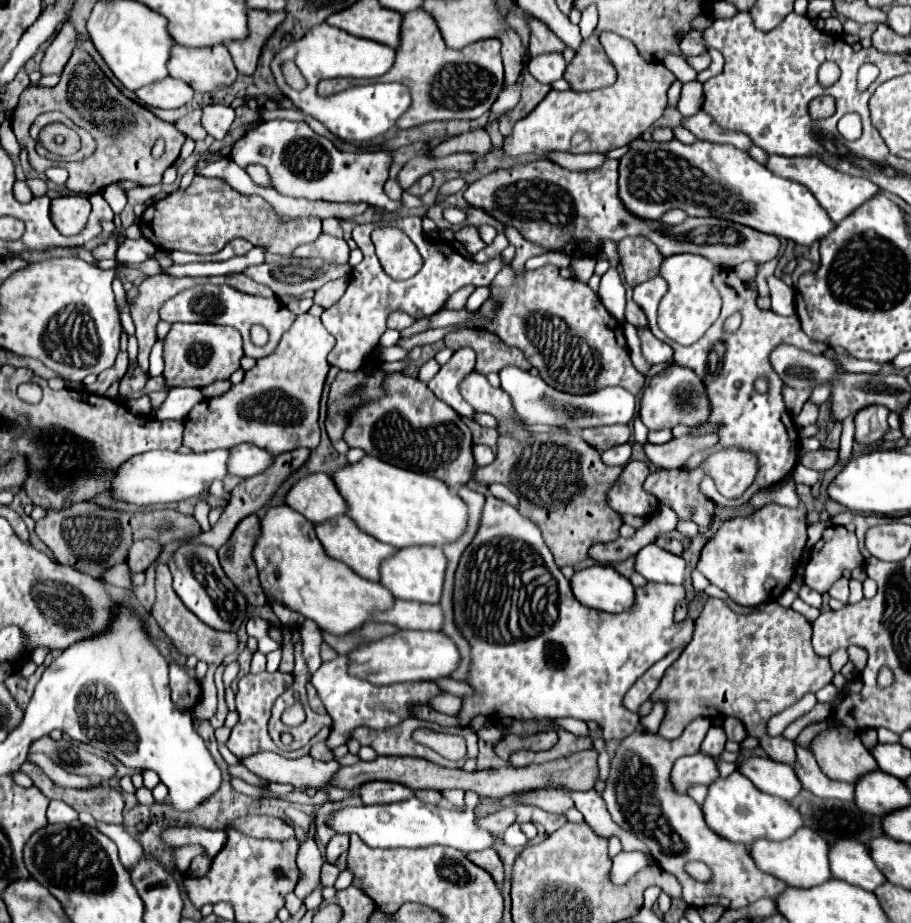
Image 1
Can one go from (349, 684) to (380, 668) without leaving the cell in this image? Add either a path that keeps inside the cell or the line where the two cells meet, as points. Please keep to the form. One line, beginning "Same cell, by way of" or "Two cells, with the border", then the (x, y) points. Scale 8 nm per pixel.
Two cells, with the border (348, 655), (349, 671), (378, 686), (409, 681), (436, 681)

